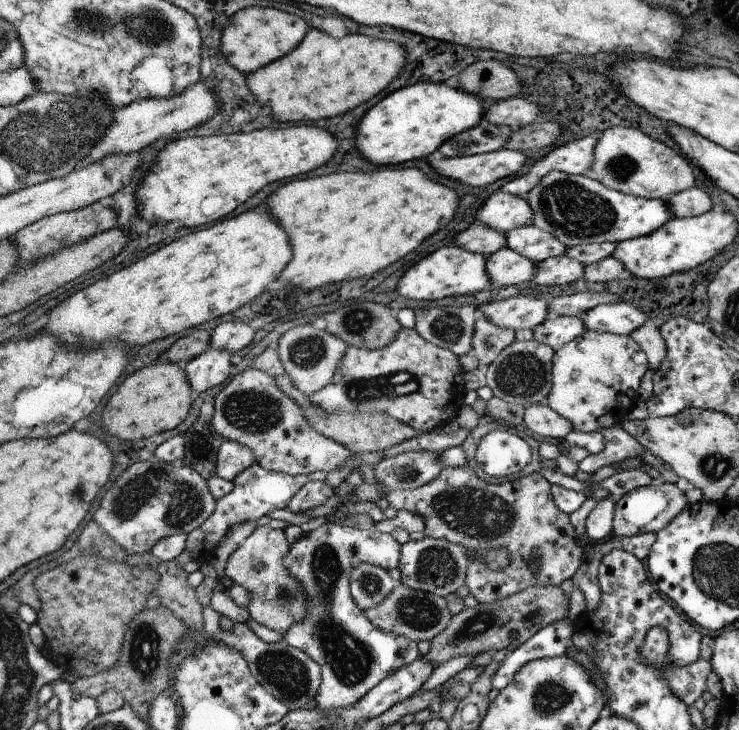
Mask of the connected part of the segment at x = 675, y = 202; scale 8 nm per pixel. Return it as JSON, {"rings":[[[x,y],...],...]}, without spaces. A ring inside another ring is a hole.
{"rings":[[[695,186],[673,194],[665,201],[677,219],[697,217],[714,209],[709,193]]]}

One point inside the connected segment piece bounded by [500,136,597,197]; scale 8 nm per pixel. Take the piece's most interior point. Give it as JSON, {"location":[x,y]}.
{"location":[575,157]}

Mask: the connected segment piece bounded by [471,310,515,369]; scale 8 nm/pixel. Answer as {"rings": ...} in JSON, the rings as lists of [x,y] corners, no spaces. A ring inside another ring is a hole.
{"rings":[[[477,310],[471,345],[472,355],[478,358],[478,368],[485,369],[504,348],[510,346],[515,340],[514,334],[512,329],[496,326]]]}

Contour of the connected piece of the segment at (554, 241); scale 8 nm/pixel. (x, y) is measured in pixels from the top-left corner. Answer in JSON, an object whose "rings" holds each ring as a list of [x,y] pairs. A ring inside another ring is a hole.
{"rings":[[[534,224],[505,233],[505,246],[526,257],[532,263],[564,255],[568,248],[553,234],[540,230]]]}

